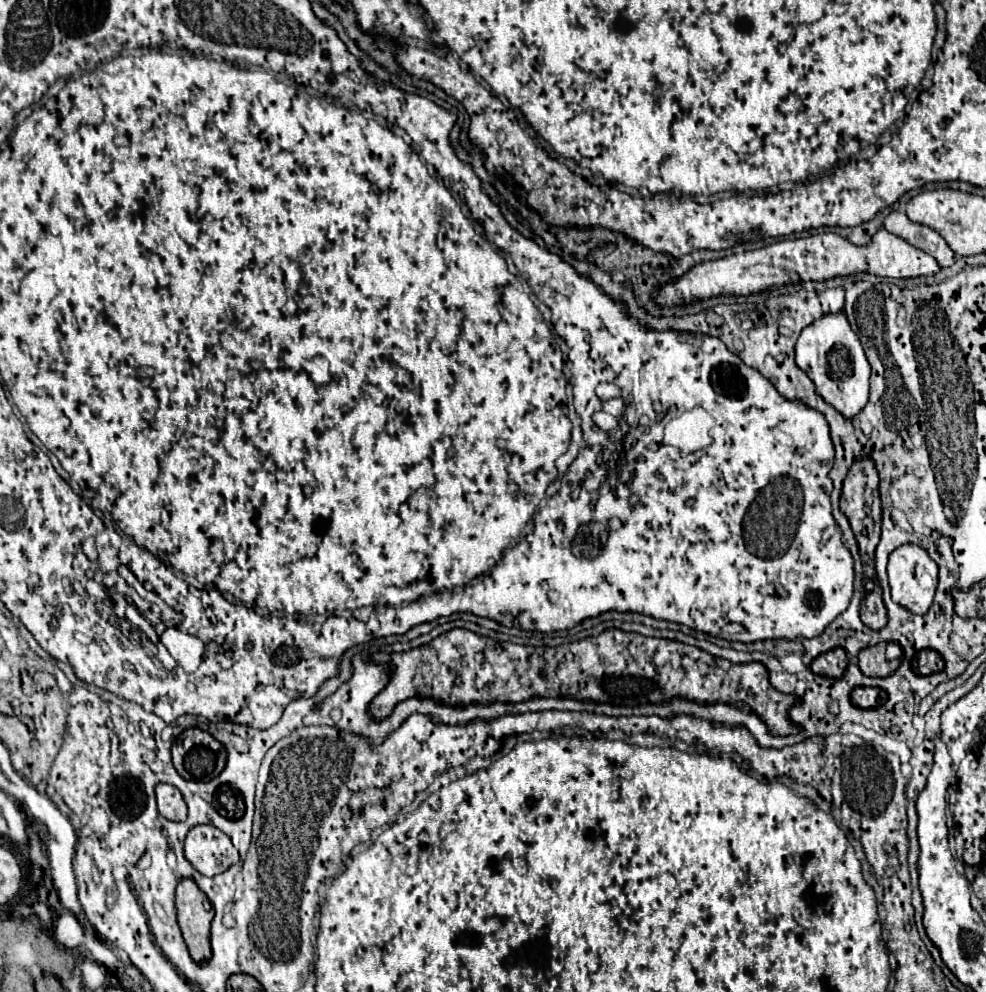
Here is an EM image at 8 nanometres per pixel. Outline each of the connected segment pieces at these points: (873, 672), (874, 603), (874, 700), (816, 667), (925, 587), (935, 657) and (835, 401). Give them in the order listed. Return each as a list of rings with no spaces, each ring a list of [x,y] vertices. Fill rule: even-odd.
[[[878,643],[858,653],[858,667],[866,677],[890,677],[900,667],[898,659],[886,661],[884,649],[886,649],[886,643]]]
[[[864,593],[862,607],[860,607],[860,619],[872,631],[880,631],[886,625],[888,617],[886,617],[886,607],[884,607],[884,601],[882,601],[882,593]]]
[[[856,687],[850,695],[852,703],[860,709],[874,709],[882,705],[884,701],[884,691],[878,687]]]
[[[840,647],[818,655],[810,665],[814,675],[824,675],[824,677],[834,677],[834,679],[840,679],[846,673],[846,667],[848,667],[848,655]]]
[[[902,545],[888,559],[888,579],[892,589],[892,601],[906,607],[910,613],[924,615],[932,607],[936,585],[938,585],[938,567],[928,557],[928,553],[918,545]]]
[[[922,649],[912,659],[912,671],[916,675],[932,675],[932,673],[940,673],[942,669],[944,669],[942,657],[932,649]]]
[[[844,313],[824,315],[800,333],[796,343],[796,365],[814,381],[816,395],[832,405],[844,419],[852,421],[868,403],[870,363]]]

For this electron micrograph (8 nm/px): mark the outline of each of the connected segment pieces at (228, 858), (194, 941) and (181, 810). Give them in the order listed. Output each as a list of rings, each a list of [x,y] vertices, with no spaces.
[[[198,825],[190,829],[184,845],[186,859],[206,877],[214,877],[238,863],[238,849],[230,837],[214,825]]]
[[[188,877],[180,879],[176,887],[176,911],[192,959],[194,961],[208,959],[210,957],[208,935],[214,911],[206,893],[196,885],[196,881]]]
[[[166,783],[156,785],[156,801],[160,815],[170,821],[186,821],[186,803],[176,787]]]

